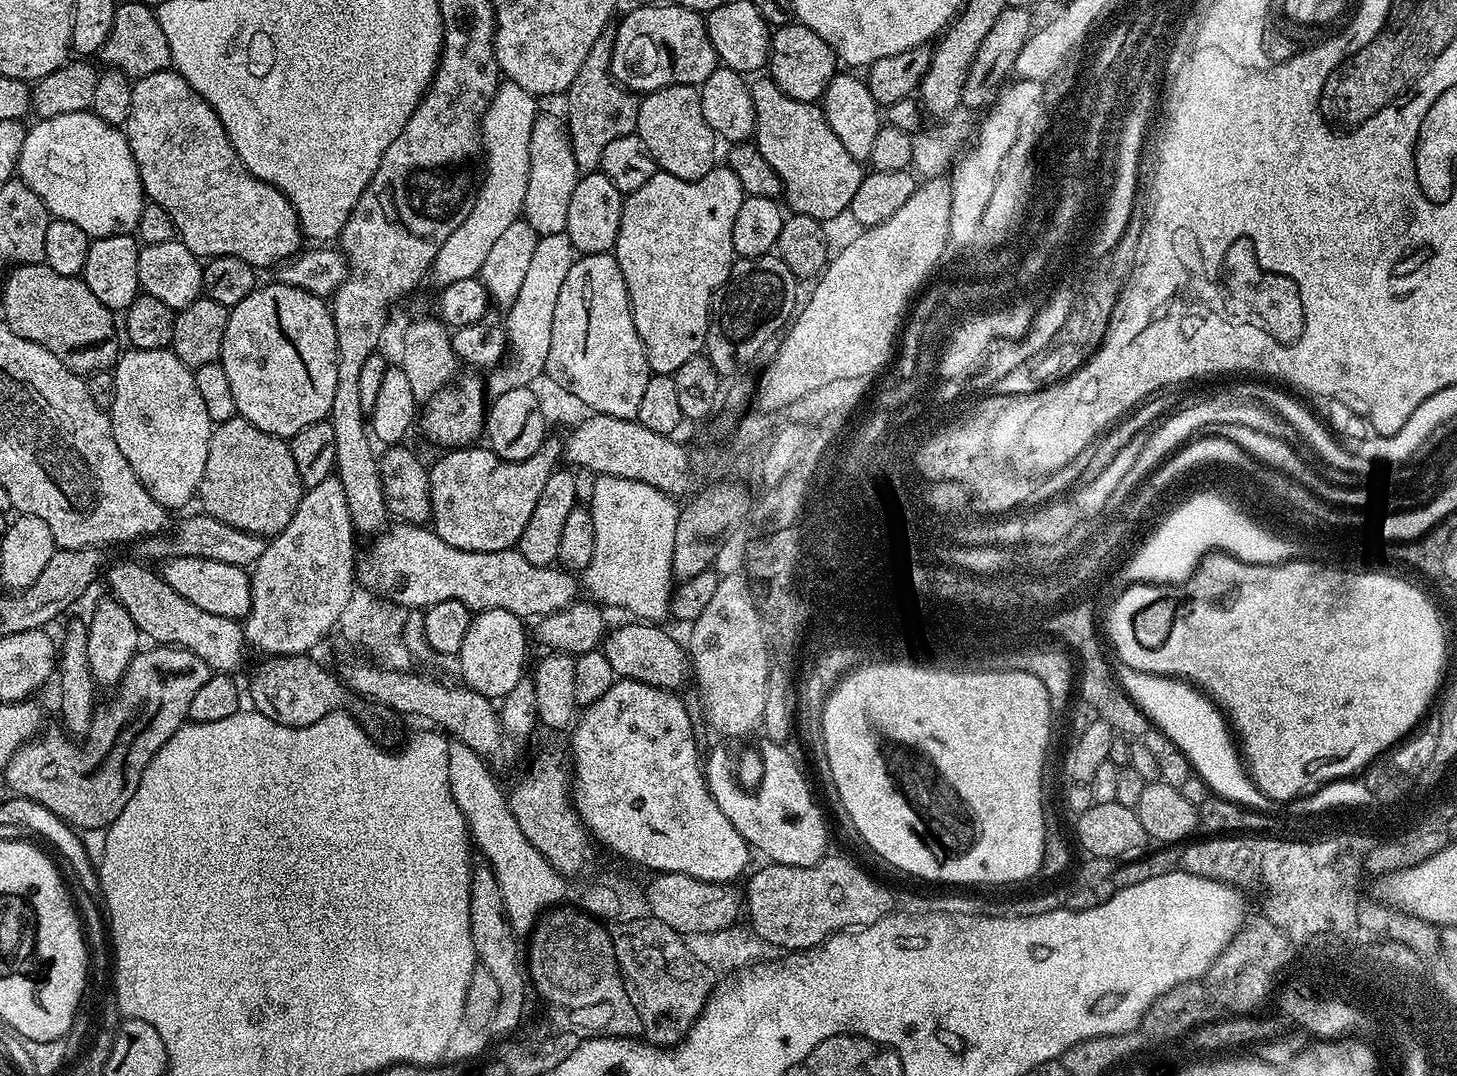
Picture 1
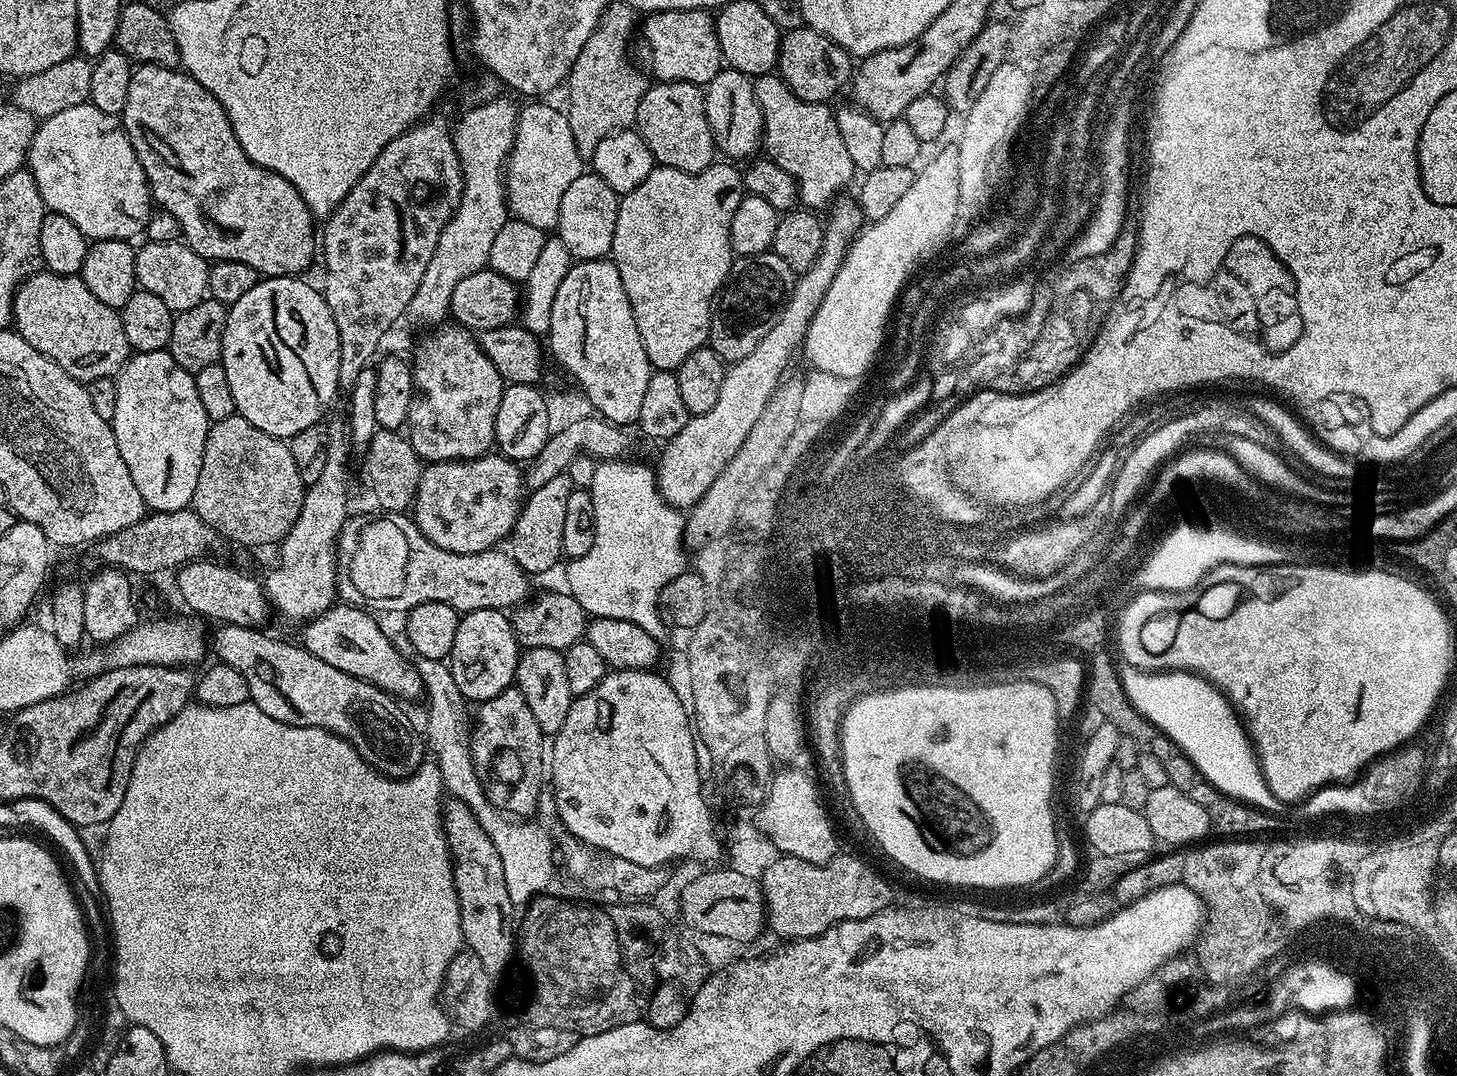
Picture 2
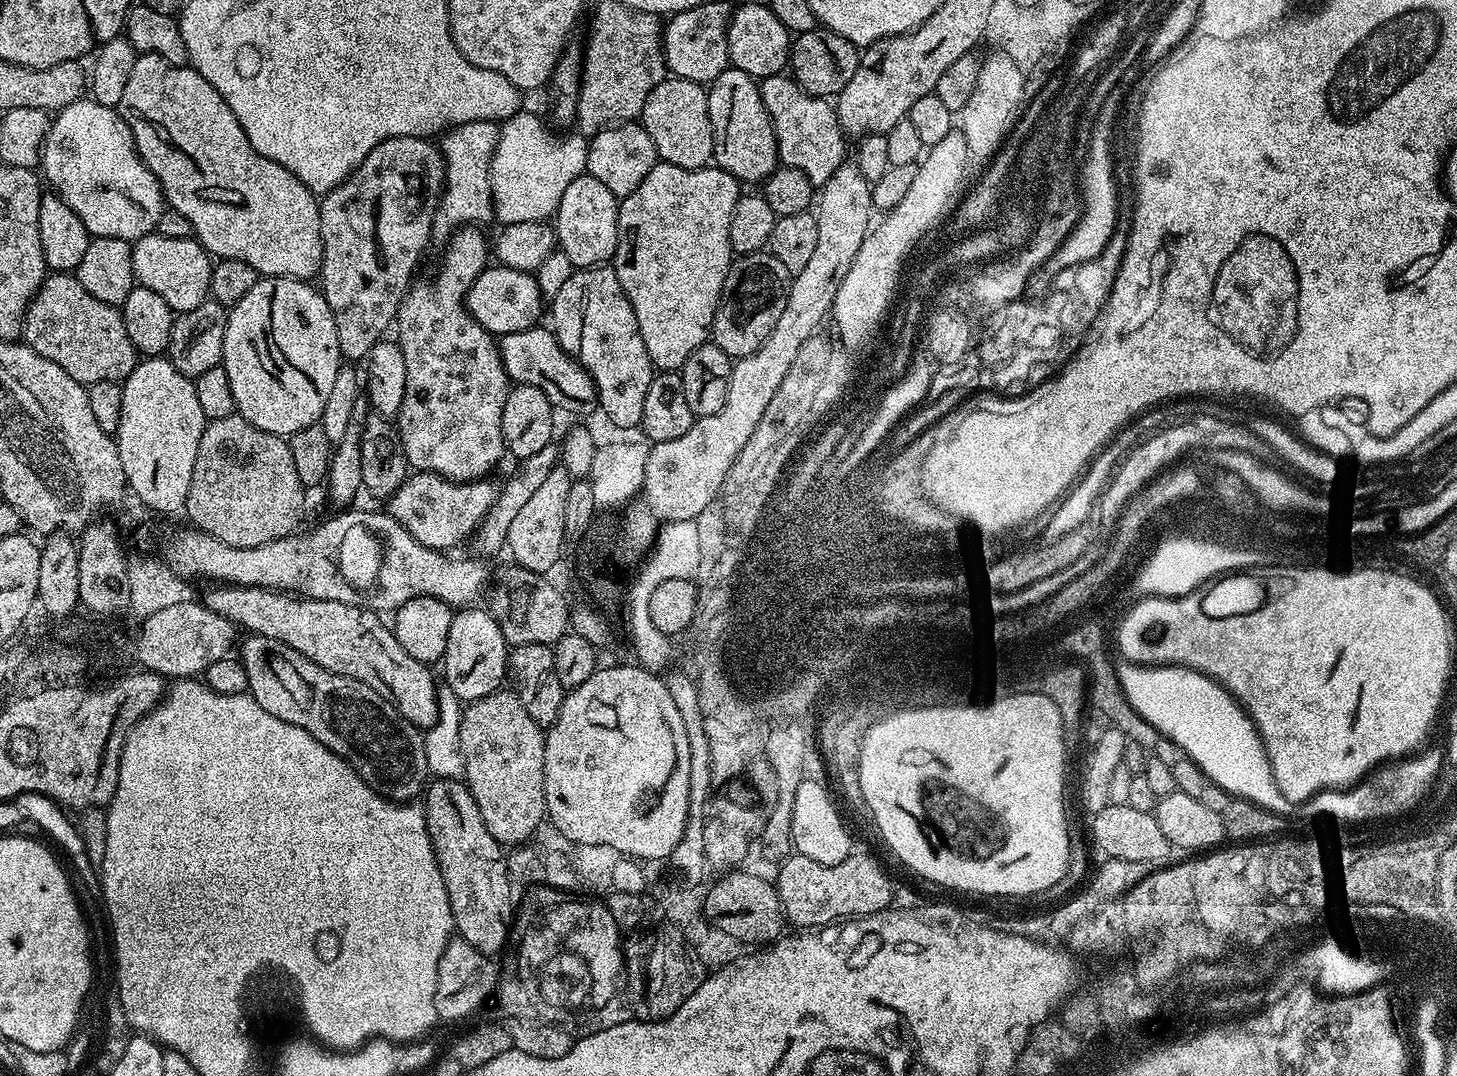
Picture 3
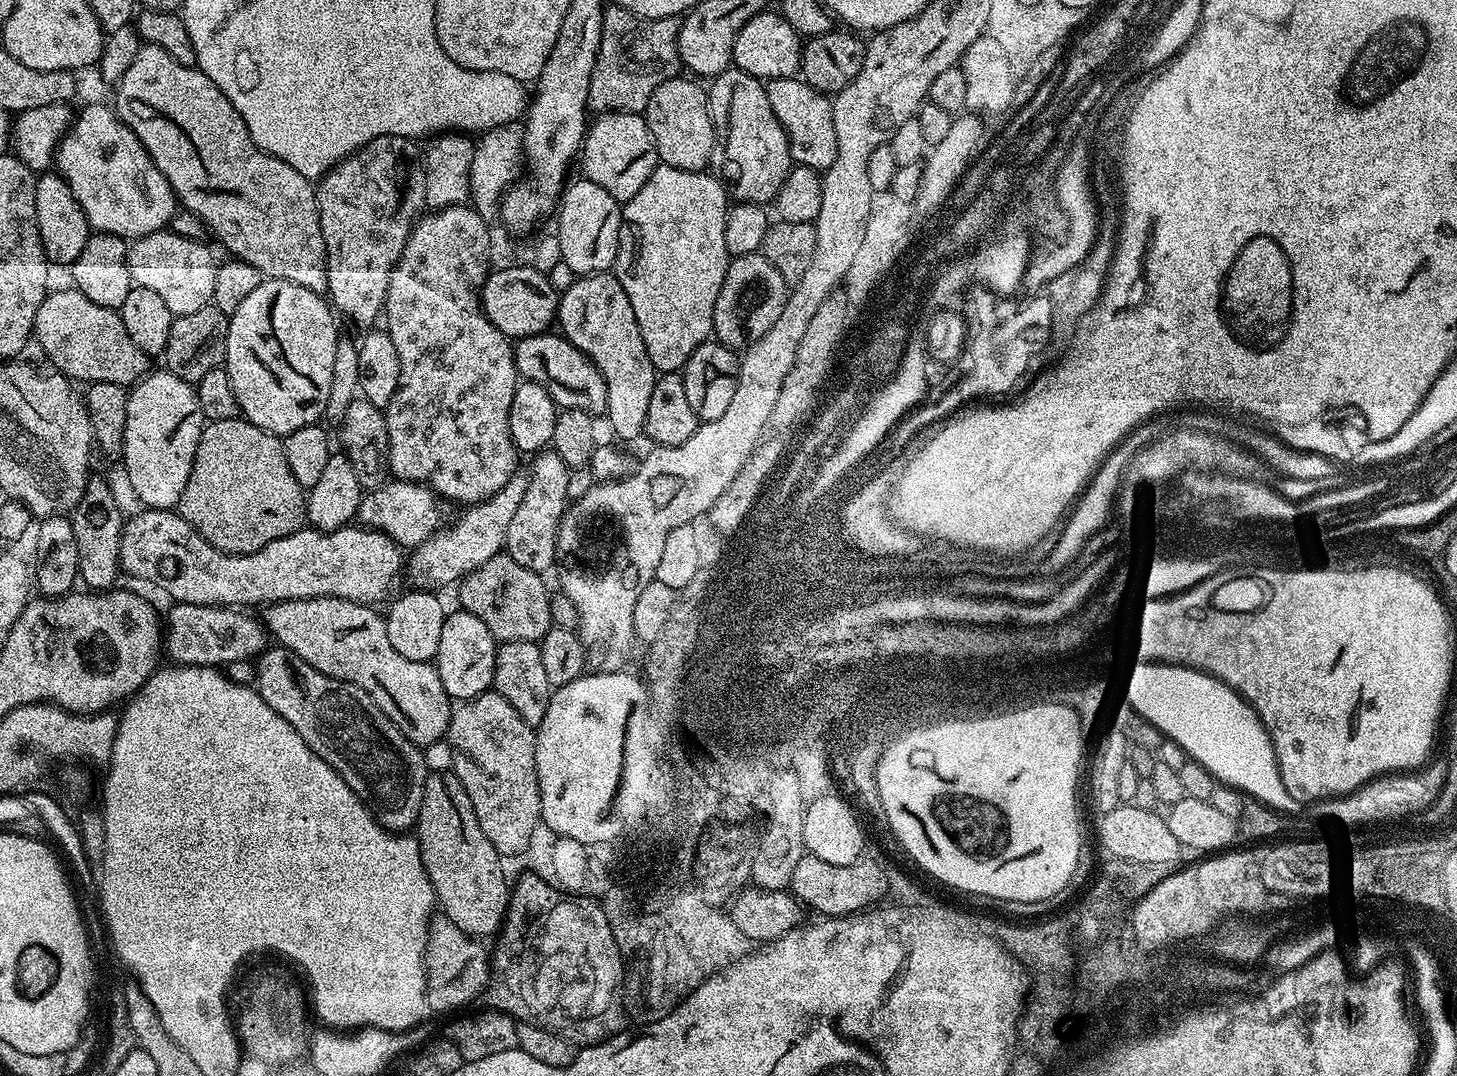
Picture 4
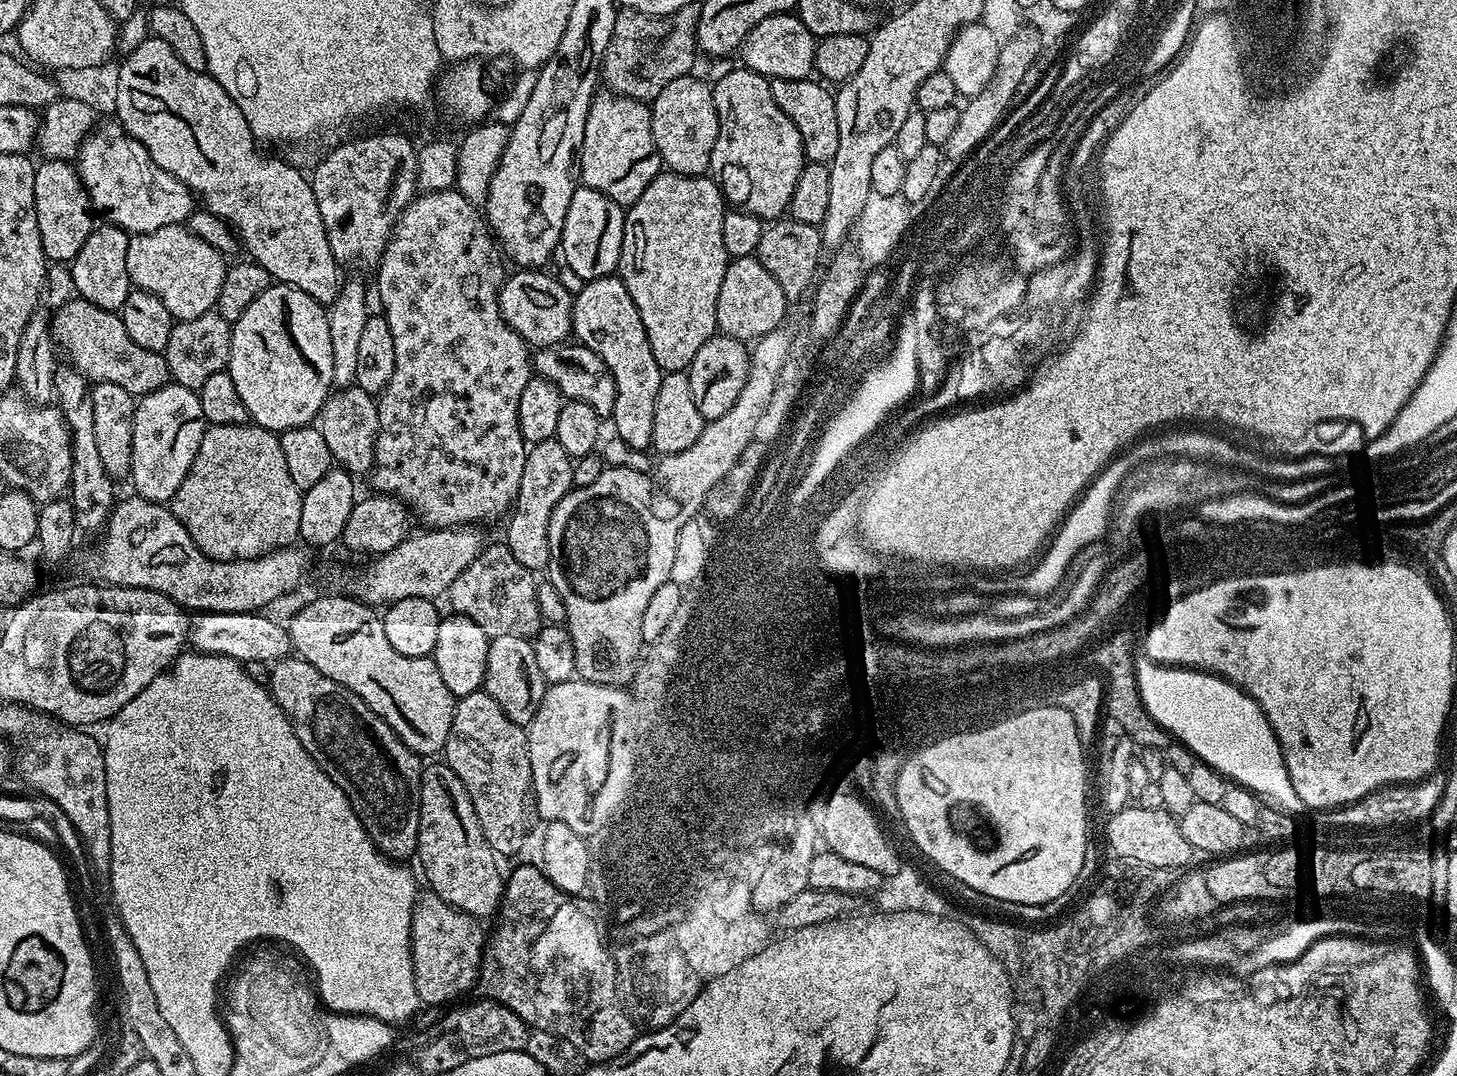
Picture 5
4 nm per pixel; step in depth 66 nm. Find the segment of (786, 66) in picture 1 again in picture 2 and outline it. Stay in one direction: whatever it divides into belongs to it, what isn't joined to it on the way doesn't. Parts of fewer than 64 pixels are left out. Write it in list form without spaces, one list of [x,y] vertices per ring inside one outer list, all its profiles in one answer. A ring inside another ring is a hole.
[[[807,26],[790,28],[780,38],[778,74],[802,102],[828,104],[831,96],[849,87],[854,75],[854,60],[838,42],[826,38],[826,34],[818,34],[818,30]]]

